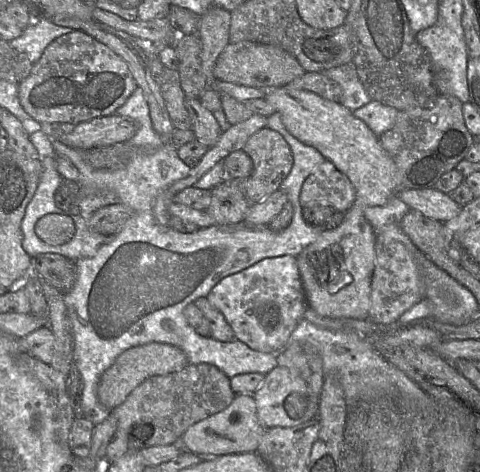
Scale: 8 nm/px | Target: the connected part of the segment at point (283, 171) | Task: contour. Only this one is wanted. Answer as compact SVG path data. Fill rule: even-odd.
M262 128L251 135L242 149L252 160L253 171L246 179L231 179L241 181L241 190L251 204L257 204L280 189L281 183L291 171L293 155L289 144L283 136L270 128Z

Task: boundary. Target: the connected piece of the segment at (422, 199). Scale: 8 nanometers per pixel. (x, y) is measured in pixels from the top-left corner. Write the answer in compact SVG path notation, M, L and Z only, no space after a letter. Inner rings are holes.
M433 188L401 189L397 197L408 205L411 210L439 222L446 222L459 214L462 206L448 194Z

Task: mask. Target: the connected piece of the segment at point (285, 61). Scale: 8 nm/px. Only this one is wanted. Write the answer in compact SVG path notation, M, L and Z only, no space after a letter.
M252 41L228 43L214 65L216 80L230 82L260 89L285 86L303 75L306 71L293 55L280 47Z

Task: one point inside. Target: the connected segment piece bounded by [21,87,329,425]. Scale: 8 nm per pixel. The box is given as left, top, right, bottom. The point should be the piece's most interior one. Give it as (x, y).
(133, 291)

